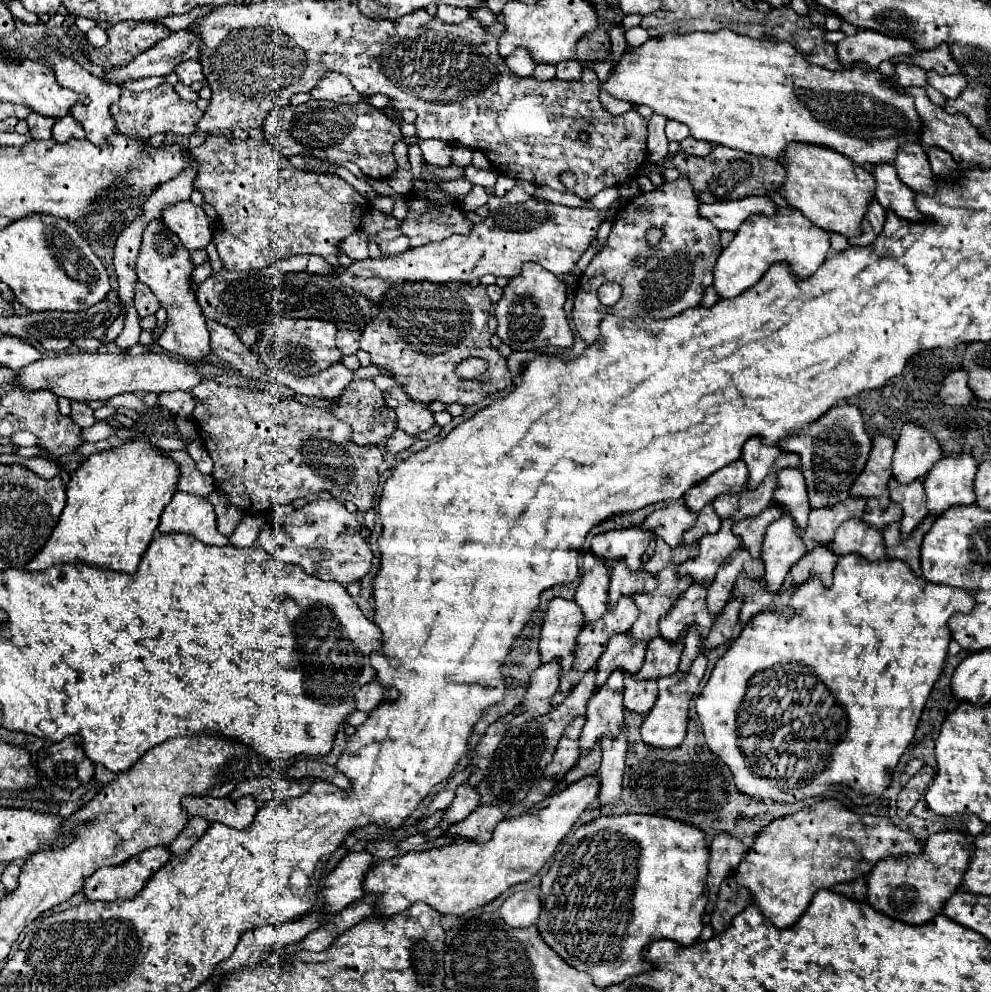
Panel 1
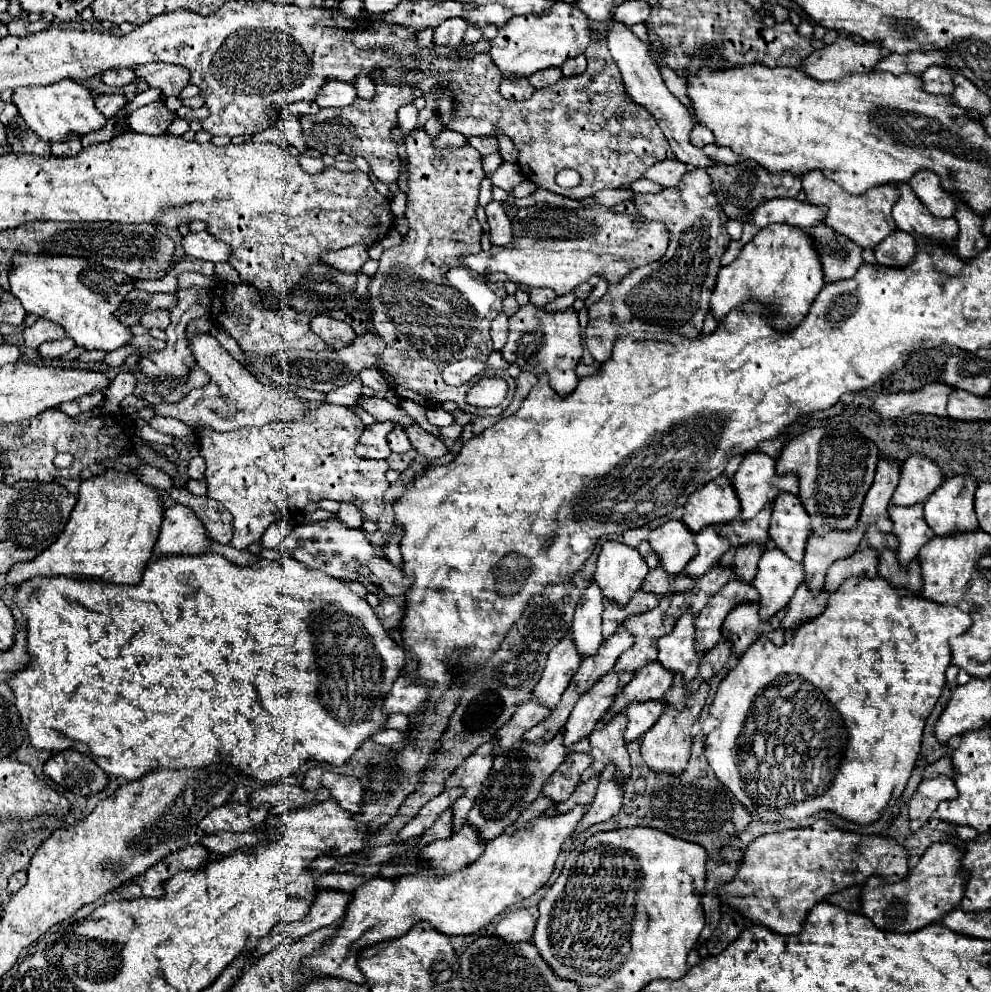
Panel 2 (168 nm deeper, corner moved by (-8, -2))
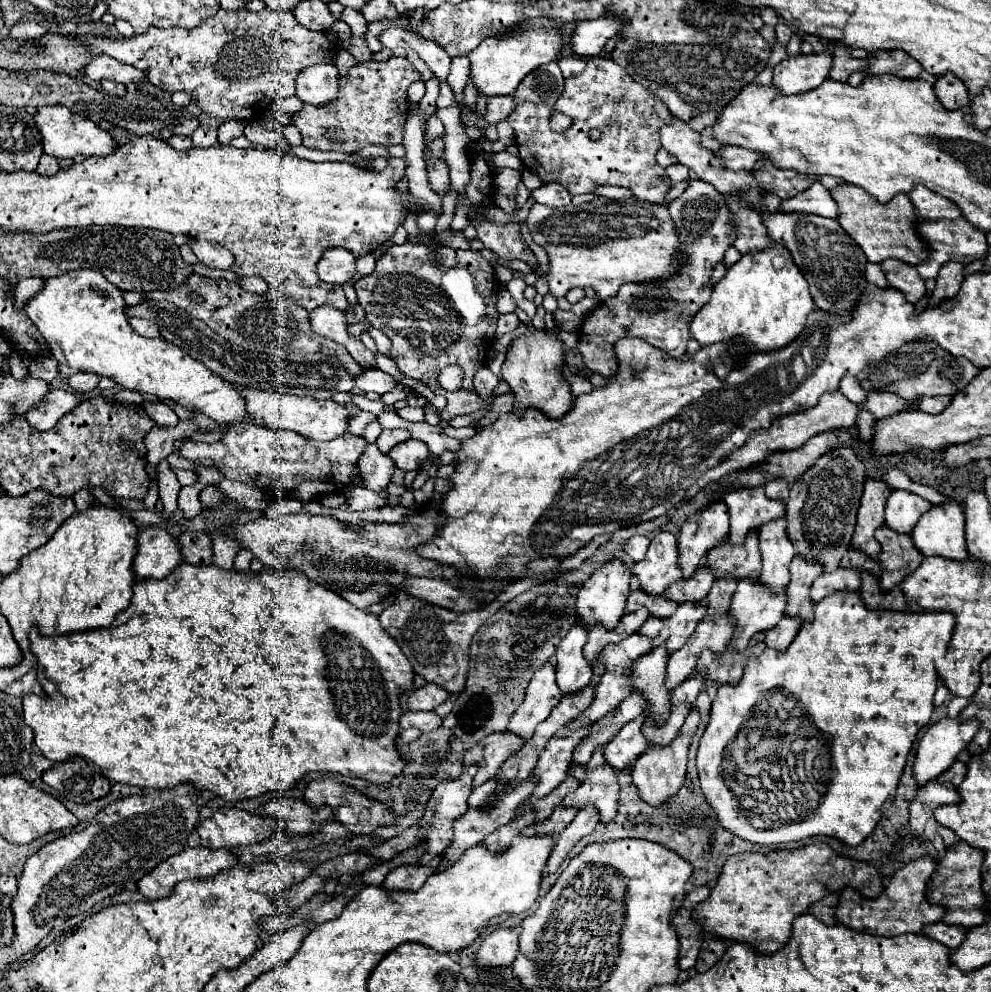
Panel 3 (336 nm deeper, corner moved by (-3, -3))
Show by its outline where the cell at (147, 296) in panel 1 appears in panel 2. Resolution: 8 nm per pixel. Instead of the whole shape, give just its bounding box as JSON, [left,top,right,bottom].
[140,309,170,329]

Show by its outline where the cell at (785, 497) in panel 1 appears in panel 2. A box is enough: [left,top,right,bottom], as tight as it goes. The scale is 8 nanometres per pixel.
[770,493,812,561]

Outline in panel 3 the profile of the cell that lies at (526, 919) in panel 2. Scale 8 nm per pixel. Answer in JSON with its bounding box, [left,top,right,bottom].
[475,928,519,968]

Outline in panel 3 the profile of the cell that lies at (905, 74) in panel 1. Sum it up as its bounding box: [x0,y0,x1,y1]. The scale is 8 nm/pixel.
[935,74,971,110]

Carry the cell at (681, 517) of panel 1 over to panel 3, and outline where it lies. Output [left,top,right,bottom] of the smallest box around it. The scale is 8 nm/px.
[633,532,681,594]

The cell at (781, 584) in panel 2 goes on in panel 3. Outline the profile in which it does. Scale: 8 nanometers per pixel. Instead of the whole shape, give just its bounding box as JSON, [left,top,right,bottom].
[729,582,785,650]

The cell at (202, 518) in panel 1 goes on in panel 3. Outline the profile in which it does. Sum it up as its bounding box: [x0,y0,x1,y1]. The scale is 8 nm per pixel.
[133,528,179,580]

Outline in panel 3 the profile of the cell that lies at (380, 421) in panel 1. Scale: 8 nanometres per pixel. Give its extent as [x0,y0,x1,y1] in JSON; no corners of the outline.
[359,444,395,492]

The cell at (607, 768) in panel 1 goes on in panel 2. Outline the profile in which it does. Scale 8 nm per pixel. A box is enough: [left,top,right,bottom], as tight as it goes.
[574,765,624,835]

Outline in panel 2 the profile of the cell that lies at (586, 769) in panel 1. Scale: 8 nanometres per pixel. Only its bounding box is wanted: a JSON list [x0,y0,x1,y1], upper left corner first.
[554,775,600,813]

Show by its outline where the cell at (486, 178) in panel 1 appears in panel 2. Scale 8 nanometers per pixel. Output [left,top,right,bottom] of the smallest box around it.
[482,153,502,177]

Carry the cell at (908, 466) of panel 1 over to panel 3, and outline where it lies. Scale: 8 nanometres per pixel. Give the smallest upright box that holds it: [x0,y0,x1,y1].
[885,490,931,534]

